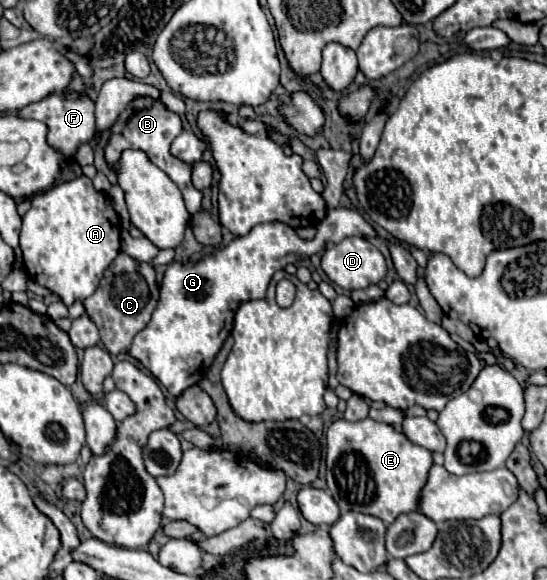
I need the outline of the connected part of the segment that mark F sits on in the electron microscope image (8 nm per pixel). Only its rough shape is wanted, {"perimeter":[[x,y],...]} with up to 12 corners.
{"perimeter":[[50,94],[18,112],[48,124],[66,158],[94,136],[94,102]]}

